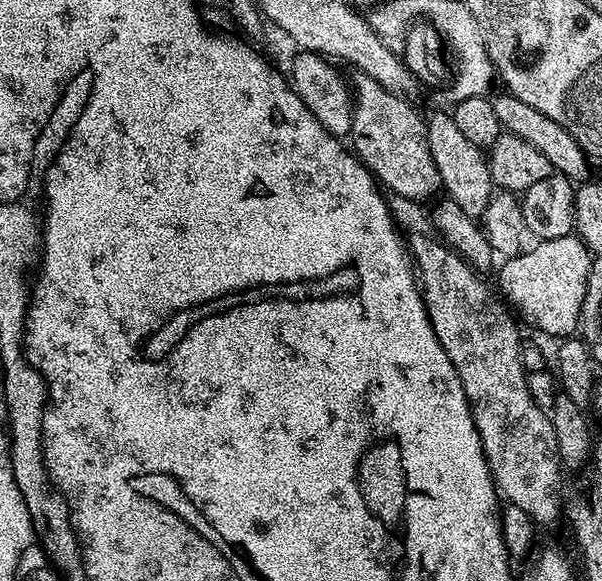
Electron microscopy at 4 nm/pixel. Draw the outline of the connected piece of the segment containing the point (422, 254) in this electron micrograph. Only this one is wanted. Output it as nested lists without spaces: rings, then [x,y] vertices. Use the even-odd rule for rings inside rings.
[[[411,236],[408,245],[432,331],[436,331],[440,347],[448,351],[448,359],[452,359],[456,375],[460,375],[486,462],[494,476],[494,488],[539,526],[552,524],[562,513],[564,466],[558,458],[550,414],[534,402],[528,391],[528,374],[522,365],[524,341],[518,338],[519,322],[497,296],[490,294],[470,264],[441,240]]]

